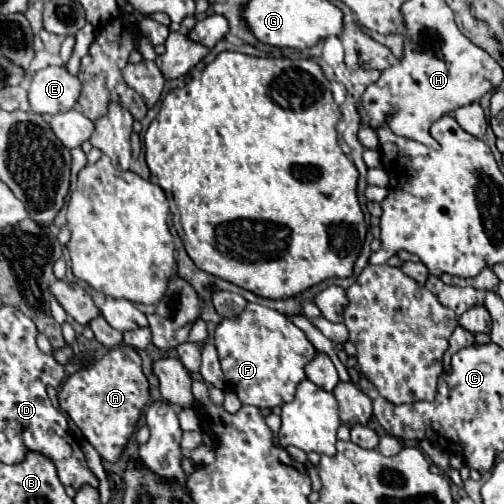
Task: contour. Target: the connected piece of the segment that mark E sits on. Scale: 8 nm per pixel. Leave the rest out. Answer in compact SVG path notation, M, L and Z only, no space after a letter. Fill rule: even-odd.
M47 66L29 82L29 106L37 114L61 114L79 100L81 82L65 66Z

